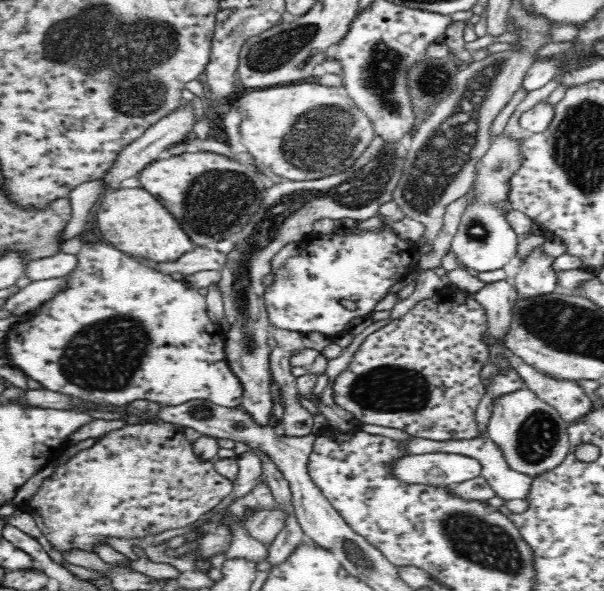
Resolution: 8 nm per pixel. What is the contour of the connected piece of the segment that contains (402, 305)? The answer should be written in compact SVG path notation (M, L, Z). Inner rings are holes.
M435 268L421 270L412 294L395 304L391 310L391 318L401 318L409 308L413 308L420 300L429 298L444 288L445 280L441 279L434 271Z

